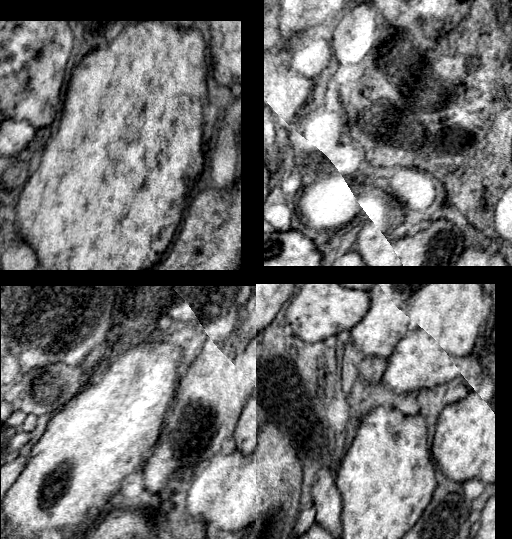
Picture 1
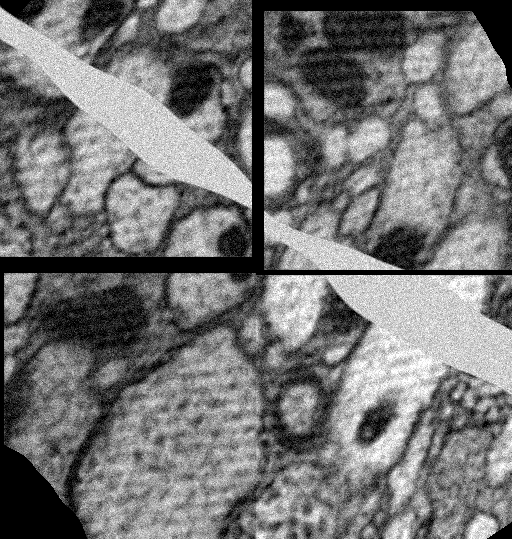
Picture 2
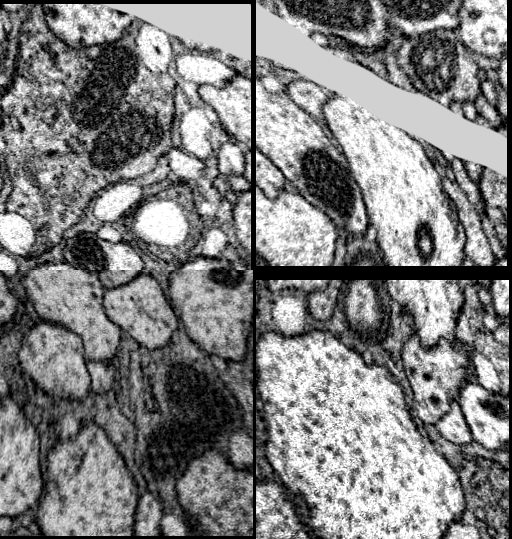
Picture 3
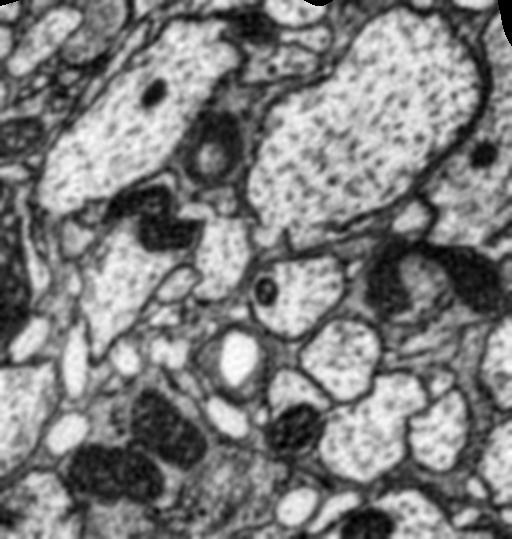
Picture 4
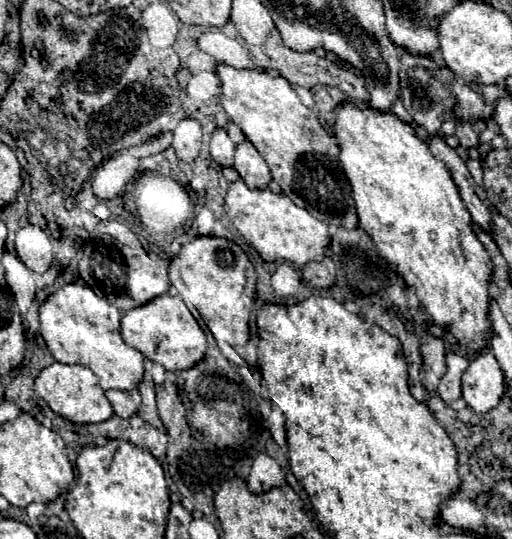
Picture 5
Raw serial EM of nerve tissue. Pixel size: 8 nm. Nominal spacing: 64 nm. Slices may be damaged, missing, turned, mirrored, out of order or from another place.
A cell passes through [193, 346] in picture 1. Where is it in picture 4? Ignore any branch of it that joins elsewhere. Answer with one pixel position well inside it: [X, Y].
[76, 233]

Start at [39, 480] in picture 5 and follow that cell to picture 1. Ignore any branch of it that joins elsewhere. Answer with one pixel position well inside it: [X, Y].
[481, 438]

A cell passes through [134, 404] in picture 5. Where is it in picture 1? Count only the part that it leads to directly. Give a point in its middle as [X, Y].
[371, 369]

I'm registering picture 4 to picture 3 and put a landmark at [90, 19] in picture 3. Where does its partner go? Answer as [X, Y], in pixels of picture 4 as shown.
[48, 517]

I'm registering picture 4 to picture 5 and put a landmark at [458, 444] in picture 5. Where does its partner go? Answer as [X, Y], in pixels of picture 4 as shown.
[364, 16]

